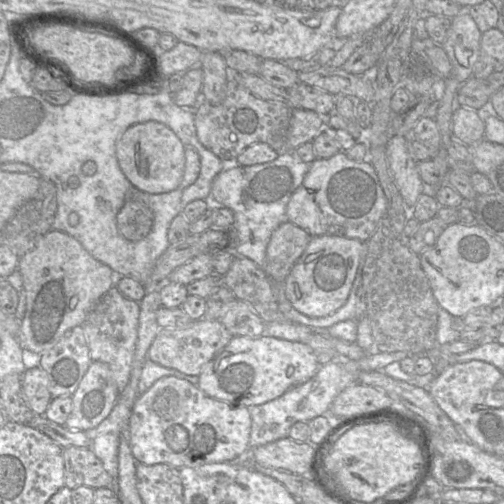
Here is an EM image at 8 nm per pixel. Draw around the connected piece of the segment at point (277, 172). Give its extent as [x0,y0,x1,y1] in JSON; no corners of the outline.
[210,151,310,271]

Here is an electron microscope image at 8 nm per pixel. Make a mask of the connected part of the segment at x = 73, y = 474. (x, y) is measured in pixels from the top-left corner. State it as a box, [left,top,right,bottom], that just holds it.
[63,446,116,487]

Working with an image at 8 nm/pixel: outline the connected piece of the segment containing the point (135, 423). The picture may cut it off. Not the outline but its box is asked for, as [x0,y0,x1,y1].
[128,376,251,469]

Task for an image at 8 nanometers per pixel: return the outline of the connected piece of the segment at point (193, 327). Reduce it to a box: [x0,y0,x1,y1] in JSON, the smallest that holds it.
[147,318,233,376]

